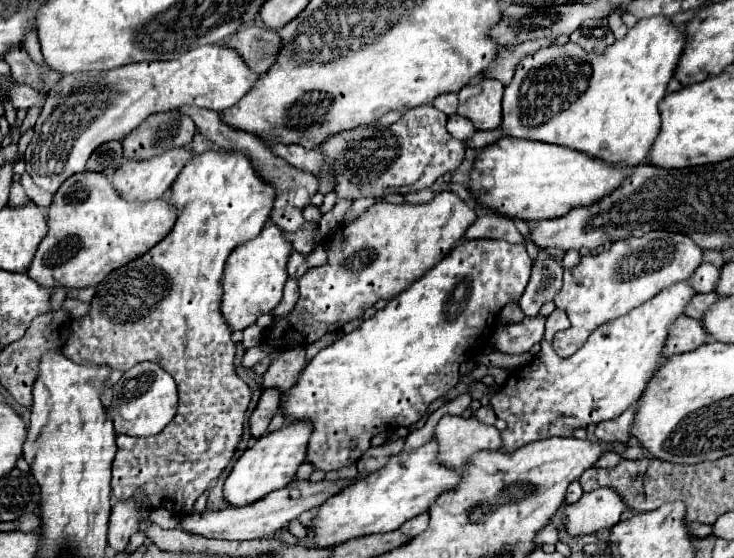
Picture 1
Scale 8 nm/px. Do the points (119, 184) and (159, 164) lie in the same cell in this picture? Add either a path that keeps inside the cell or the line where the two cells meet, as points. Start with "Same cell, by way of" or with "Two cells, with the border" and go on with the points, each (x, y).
Same cell, by way of (122, 179)

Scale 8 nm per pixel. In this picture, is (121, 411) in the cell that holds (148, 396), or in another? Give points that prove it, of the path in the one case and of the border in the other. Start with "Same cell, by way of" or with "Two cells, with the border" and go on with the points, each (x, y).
Same cell, by way of (135, 408)

